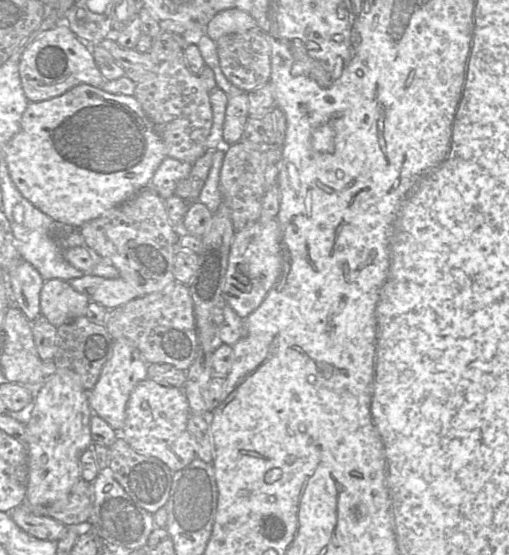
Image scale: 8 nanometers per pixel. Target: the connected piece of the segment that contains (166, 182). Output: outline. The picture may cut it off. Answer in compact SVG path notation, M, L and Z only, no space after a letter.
M167 156L156 170L149 187L161 198L167 199L175 194L181 180L189 178L191 170L192 164Z

